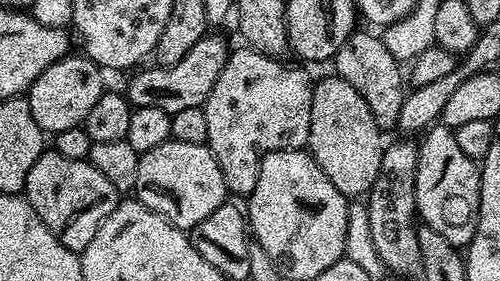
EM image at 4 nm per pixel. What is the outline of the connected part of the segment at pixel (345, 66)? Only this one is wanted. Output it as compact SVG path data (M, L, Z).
M363 29L355 30L353 35L348 37L348 41L344 41L344 45L340 45L340 49L332 60L333 74L339 75L344 81L348 81L348 85L352 85L352 89L356 89L356 93L360 93L360 97L364 97L364 101L368 101L368 109L372 109L372 117L376 121L376 125L380 129L397 128L398 118L400 117L400 105L404 105L408 94L407 88L402 88L402 79L404 83L404 71L400 68L399 60L392 57L392 53L388 53L385 42L381 38L378 39L374 35L369 35Z

